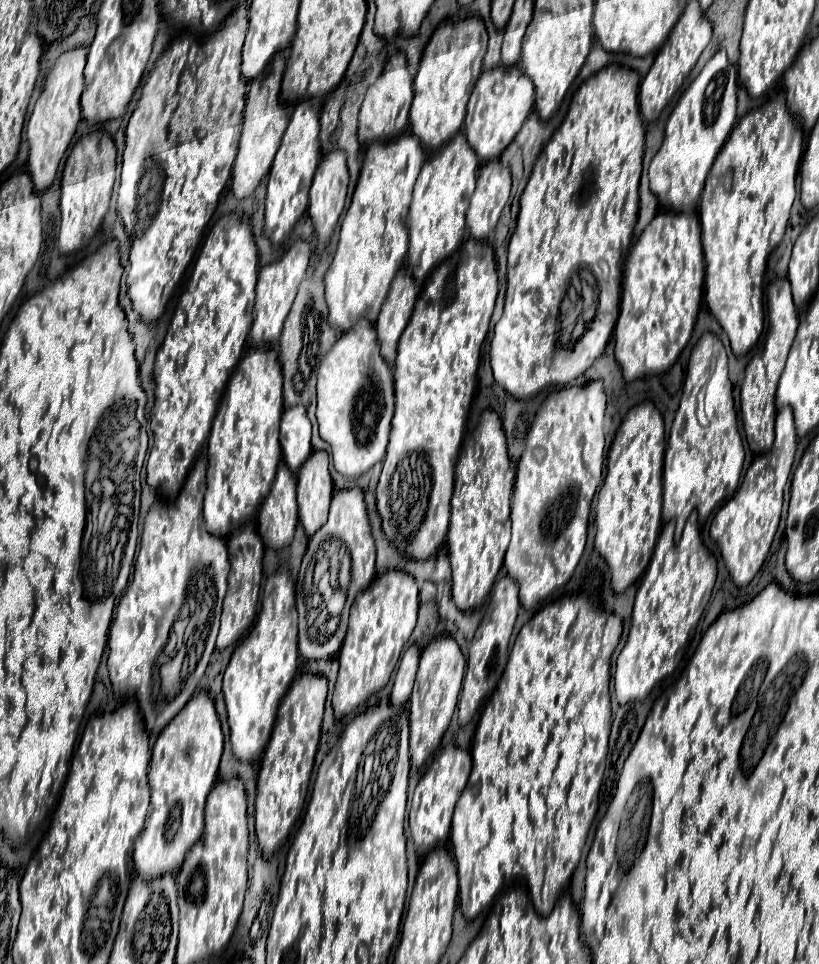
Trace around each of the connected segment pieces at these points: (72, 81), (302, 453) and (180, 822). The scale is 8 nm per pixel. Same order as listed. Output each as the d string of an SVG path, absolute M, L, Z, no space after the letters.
M77 46L73 50L67 50L57 58L55 66L45 76L43 92L41 92L39 100L35 102L33 114L27 122L27 142L29 142L27 168L33 178L35 192L43 192L55 180L57 166L59 166L65 150L69 148L69 142L81 120L79 98L81 98L85 85L83 74L85 58L87 58L87 46Z
M303 404L293 408L285 408L281 416L281 450L283 460L295 474L301 464L313 452L311 448L311 422L307 418L307 410Z
M205 690L195 692L153 746L149 764L151 806L145 828L133 848L135 872L143 880L153 880L165 872L179 872L187 850L201 838L205 798L217 780L221 752L223 732L213 698Z

